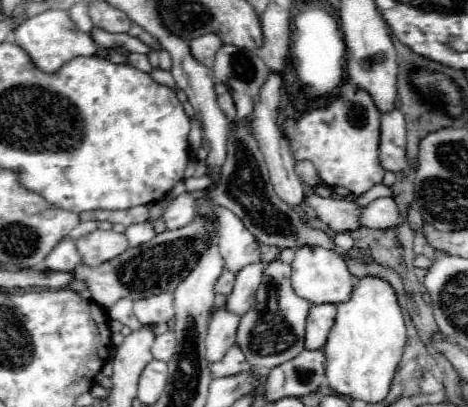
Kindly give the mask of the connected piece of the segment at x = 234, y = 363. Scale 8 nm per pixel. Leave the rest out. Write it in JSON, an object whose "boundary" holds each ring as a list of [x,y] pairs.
{"boundary":[[[233,345],[221,361],[217,361],[217,363],[211,365],[213,377],[235,375],[239,371],[251,371],[251,365],[245,361],[245,355],[243,355],[243,351],[237,345]]]}

